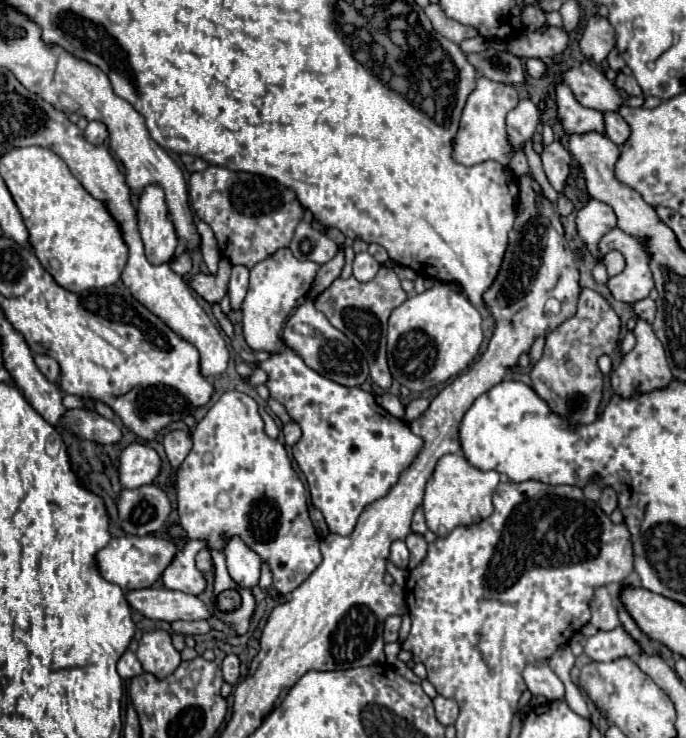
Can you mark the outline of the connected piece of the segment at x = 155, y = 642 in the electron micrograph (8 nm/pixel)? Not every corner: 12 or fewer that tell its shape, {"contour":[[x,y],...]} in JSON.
{"contour":[[164,629],[142,635],[136,651],[144,671],[158,679],[180,665]]}

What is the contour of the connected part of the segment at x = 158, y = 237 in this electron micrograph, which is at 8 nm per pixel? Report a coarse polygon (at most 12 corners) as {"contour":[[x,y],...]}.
{"contour":[[146,185],[138,227],[150,263],[174,257],[178,235],[164,189]]}

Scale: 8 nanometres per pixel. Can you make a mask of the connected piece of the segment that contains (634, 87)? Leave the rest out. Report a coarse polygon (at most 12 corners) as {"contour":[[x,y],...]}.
{"contour":[[620,71],[614,83],[628,95],[642,95],[632,75]]}

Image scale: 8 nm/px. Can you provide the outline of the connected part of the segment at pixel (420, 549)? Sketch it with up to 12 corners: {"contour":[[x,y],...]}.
{"contour":[[410,533],[410,571],[426,557],[426,541],[422,535]]}

